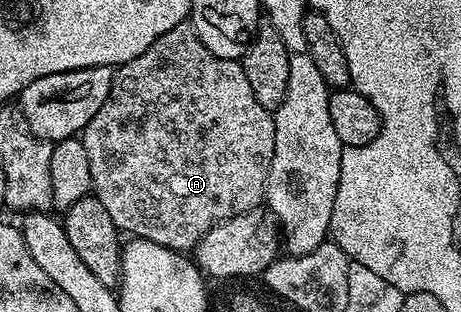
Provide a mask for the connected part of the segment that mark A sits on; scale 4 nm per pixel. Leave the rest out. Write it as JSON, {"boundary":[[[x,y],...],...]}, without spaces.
{"boundary":[[[189,21],[176,24],[176,28],[168,28],[168,32],[164,32],[164,36],[160,36],[160,40],[156,40],[148,47],[140,56],[136,56],[136,60],[128,60],[124,65],[117,67],[114,70],[114,79],[112,80],[112,88],[108,92],[108,100],[104,100],[104,104],[100,104],[100,112],[96,112],[96,116],[92,116],[92,120],[88,120],[88,124],[81,132],[81,140],[84,144],[84,149],[88,152],[88,164],[92,167],[92,184],[94,189],[92,191],[93,197],[100,200],[100,204],[104,204],[108,216],[112,216],[112,224],[116,224],[119,232],[126,236],[133,236],[135,238],[143,238],[144,240],[152,240],[152,244],[160,244],[164,248],[173,250],[175,252],[190,252],[197,247],[198,241],[208,233],[216,224],[220,224],[224,220],[233,218],[236,214],[248,214],[257,211],[263,205],[266,197],[266,181],[268,180],[268,172],[272,164],[272,156],[276,148],[276,124],[274,123],[274,116],[271,111],[264,108],[264,104],[256,101],[256,96],[252,96],[252,87],[248,85],[248,76],[244,76],[244,68],[241,61],[236,58],[221,58],[216,56],[202,41],[199,40],[197,32],[194,27],[190,25]]]}

